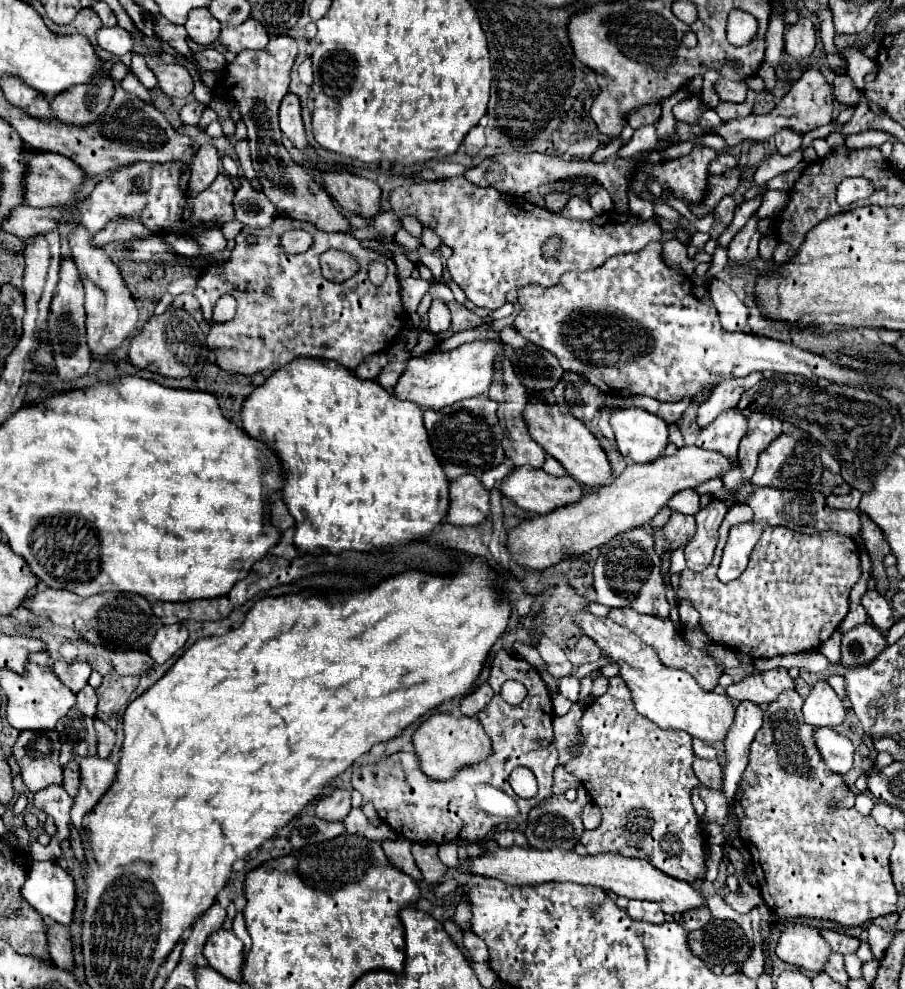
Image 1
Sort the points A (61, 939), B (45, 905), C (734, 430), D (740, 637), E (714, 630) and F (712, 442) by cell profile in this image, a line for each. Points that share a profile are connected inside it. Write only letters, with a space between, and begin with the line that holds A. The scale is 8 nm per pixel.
A
B
C F
D E

